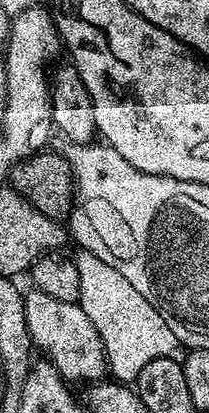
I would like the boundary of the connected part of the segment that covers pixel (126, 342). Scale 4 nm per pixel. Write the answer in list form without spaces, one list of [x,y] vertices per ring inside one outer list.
[[[82,252],[79,255],[76,262],[82,275],[80,305],[82,311],[88,316],[88,320],[92,320],[96,332],[100,332],[102,343],[106,349],[106,364],[109,373],[117,381],[134,384],[137,383],[144,364],[149,364],[157,358],[181,359],[184,347],[178,341],[176,332],[172,332],[172,328],[168,328],[168,320],[164,320],[164,316],[160,316],[158,309],[148,300],[144,300],[144,296],[140,296],[140,292],[136,292],[136,288],[132,288],[132,284],[128,284],[128,280],[124,280],[124,276],[120,276],[120,272],[116,272],[116,268],[104,264],[104,260],[100,260],[100,256],[89,252]]]

